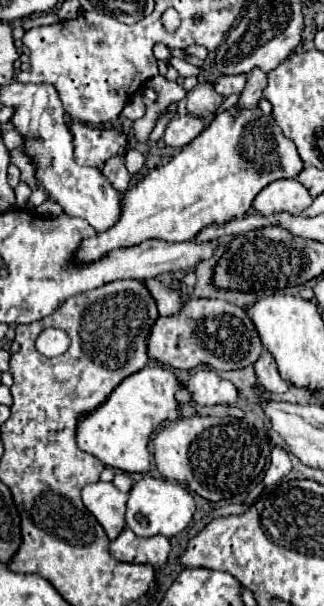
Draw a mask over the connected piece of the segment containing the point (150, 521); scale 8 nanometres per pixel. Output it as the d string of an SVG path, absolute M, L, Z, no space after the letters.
M144 477L138 481L128 499L128 509L126 509L126 525L138 533L138 537L154 537L154 535L164 535L168 539L176 537L182 533L194 515L194 499L188 493L186 487L166 481L166 479L154 479L154 477Z

